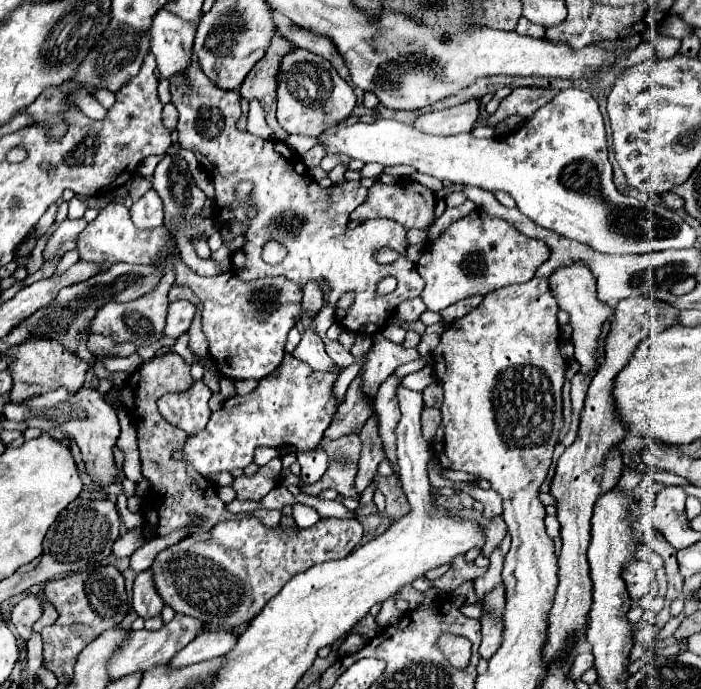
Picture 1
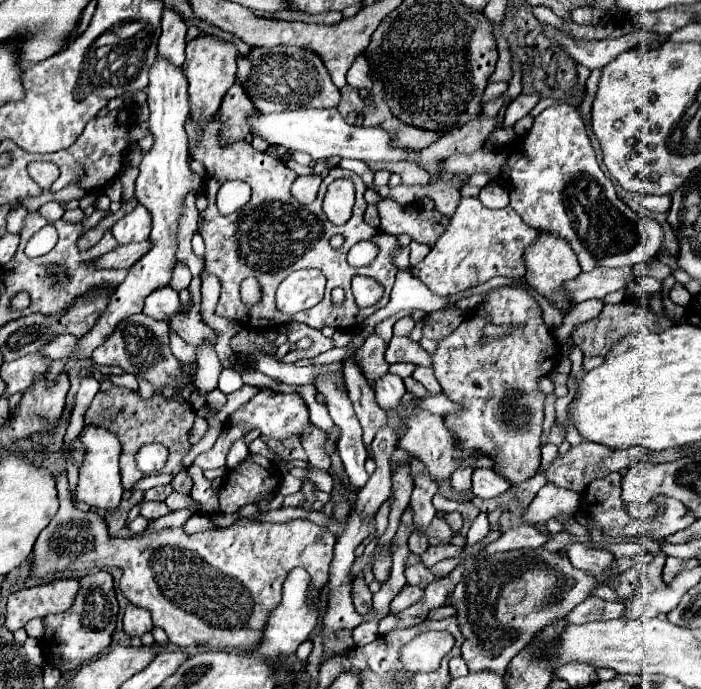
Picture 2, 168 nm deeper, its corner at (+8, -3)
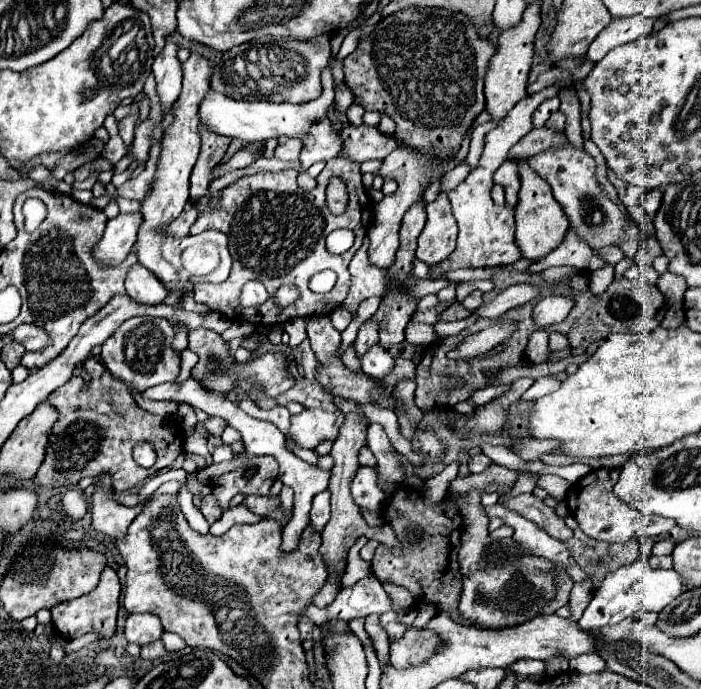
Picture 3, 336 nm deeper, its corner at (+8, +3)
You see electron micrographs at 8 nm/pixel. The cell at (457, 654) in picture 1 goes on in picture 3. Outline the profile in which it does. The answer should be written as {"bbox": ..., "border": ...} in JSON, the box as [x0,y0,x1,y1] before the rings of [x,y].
{"bbox":[365,614,390,667],"border":[[[370,614],[365,618],[365,630],[368,635],[374,640],[374,647],[377,653],[377,658],[381,667],[384,667],[390,657],[388,650],[388,636],[385,630],[380,625],[380,616]]]}

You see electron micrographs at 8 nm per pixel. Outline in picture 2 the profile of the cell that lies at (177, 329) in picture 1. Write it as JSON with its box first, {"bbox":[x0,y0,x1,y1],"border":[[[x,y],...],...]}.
{"bbox":[144,286,180,320],"border":[[[162,286],[158,290],[154,290],[146,302],[144,302],[144,314],[156,320],[170,320],[178,314],[180,310],[180,300],[178,300],[178,292],[172,290],[170,286]]]}

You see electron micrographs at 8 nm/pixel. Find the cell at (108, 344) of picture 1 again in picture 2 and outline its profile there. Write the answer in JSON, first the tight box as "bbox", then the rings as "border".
{"bbox":[40,334,78,360],"border":[[[60,334],[56,338],[52,338],[48,344],[44,344],[40,348],[40,352],[46,356],[46,358],[52,358],[52,360],[58,360],[62,356],[70,356],[70,352],[74,352],[78,344],[78,338],[76,336],[70,336],[70,334]]]}

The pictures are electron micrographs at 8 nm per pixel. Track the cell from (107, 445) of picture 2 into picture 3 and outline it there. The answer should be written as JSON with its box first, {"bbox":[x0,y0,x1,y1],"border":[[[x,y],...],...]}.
{"bbox":[90,474,145,538],"border":[[[102,474],[94,482],[96,490],[90,500],[90,510],[92,510],[92,526],[94,530],[110,536],[110,538],[120,538],[126,534],[128,526],[140,514],[140,508],[144,508],[145,503],[134,507],[118,504],[112,496],[114,486],[110,474]]]}

